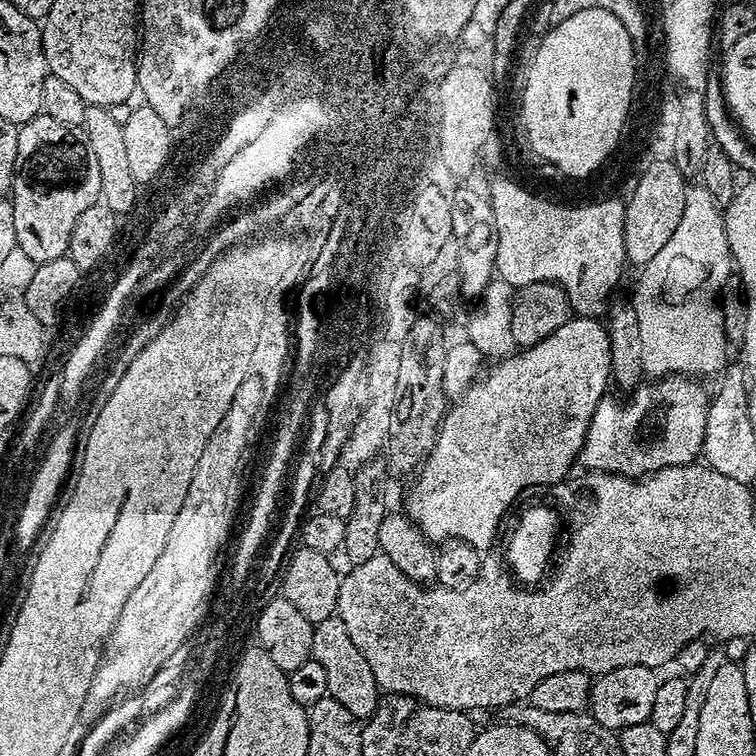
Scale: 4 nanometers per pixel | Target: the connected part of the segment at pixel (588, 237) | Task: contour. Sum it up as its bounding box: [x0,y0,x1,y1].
[490,178,626,318]

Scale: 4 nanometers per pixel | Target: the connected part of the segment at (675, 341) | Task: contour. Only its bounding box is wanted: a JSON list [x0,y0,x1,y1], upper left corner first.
[630,186,733,378]

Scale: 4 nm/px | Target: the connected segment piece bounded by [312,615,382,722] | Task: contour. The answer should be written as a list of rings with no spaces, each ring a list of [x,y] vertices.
[[[337,615],[326,618],[326,622],[315,625],[312,630],[312,659],[324,667],[326,673],[326,686],[328,695],[332,696],[350,714],[354,714],[357,722],[363,722],[374,714],[374,710],[380,704],[382,690],[376,684],[374,673],[371,672],[366,658],[358,654],[358,646],[354,646],[346,626],[342,626]]]

